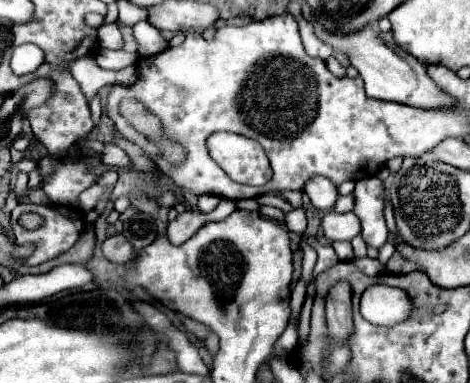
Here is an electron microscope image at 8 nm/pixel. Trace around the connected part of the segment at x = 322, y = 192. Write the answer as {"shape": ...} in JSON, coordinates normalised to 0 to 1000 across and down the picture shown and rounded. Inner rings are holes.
{"shape":[[[666,462],[662,473],[653,473],[649,483],[649,504],[657,509],[662,530],[683,546],[683,551],[696,551],[696,546],[709,546],[721,504],[717,504],[717,488],[696,473],[691,462]]]}

